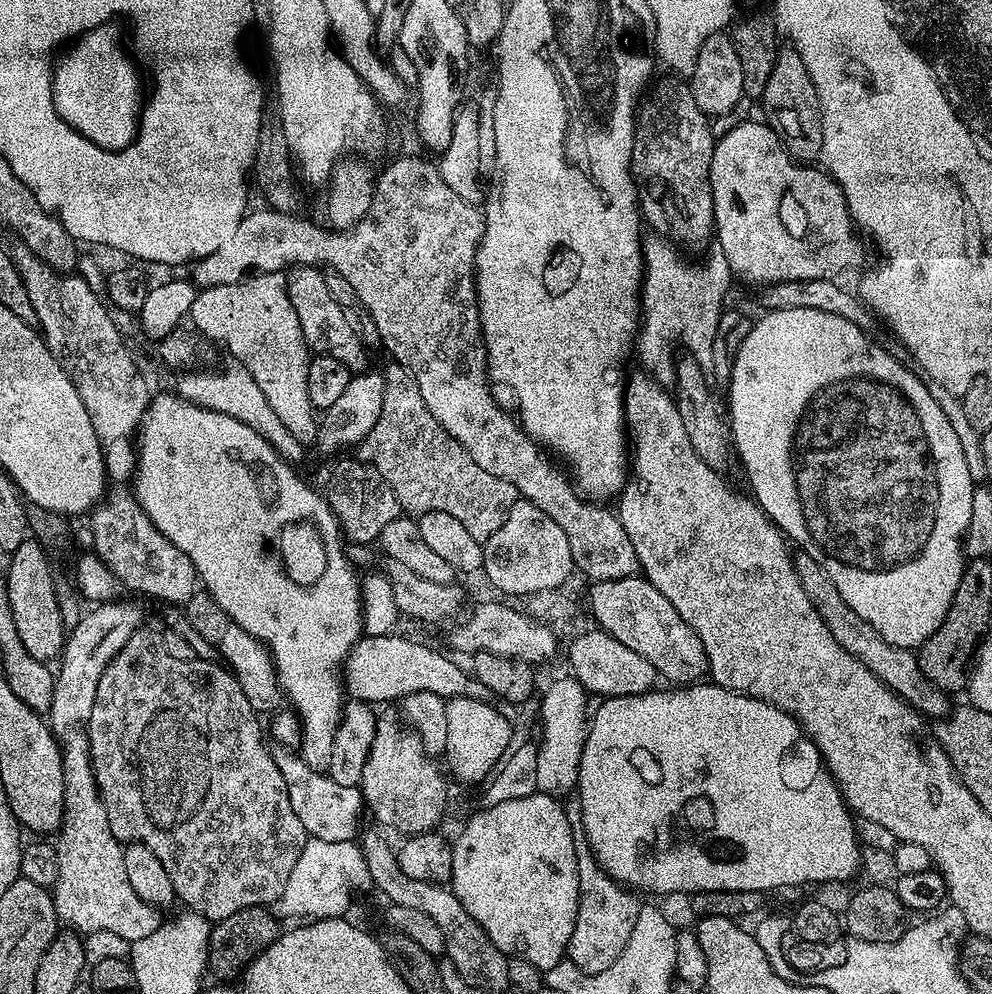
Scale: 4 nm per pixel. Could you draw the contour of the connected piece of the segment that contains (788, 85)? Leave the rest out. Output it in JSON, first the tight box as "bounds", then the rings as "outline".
{"bounds":[762,46,822,162],"outline":[[[784,46],[777,51],[770,78],[766,78],[762,103],[765,116],[763,119],[775,132],[789,156],[797,162],[815,161],[822,146],[820,103],[814,82],[806,70],[806,62],[802,62],[795,48]]]}

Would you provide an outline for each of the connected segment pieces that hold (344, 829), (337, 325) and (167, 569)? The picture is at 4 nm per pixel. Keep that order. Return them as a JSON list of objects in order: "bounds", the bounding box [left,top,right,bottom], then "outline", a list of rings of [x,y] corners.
[{"bounds":[271,746,366,842],"outline":[[[276,746],[271,749],[271,753],[278,770],[282,770],[286,794],[290,794],[290,806],[294,806],[294,814],[298,814],[298,822],[302,822],[309,837],[322,842],[356,840],[360,811],[363,813],[366,808],[364,794],[359,787],[338,786],[338,782],[334,782],[331,776],[306,766],[304,757],[291,747]]]},{"bounds":[286,266,369,374],"outline":[[[297,266],[287,273],[286,283],[290,304],[294,306],[298,322],[302,326],[300,335],[309,349],[317,356],[338,358],[353,374],[365,371],[369,367],[369,349],[350,324],[347,312],[342,306],[338,306],[338,302],[334,302],[330,288],[326,286],[325,273],[316,266]]]},{"bounds":[90,488,197,606],"outline":[[[124,488],[107,489],[106,495],[90,513],[92,519],[92,544],[94,555],[112,571],[121,585],[132,592],[165,600],[168,606],[187,605],[191,596],[197,595],[196,567],[171,544],[150,522],[150,518],[136,501],[135,495]]]}]

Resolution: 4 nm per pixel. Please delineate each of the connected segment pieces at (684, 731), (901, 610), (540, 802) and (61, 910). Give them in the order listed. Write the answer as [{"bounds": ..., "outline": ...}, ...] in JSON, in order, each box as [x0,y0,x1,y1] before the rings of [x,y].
[{"bounds":[578,682,862,894],"outline":[[[693,682],[687,686],[672,686],[669,687],[669,692],[653,690],[643,692],[642,694],[634,694],[633,696],[610,696],[601,699],[599,701],[600,709],[596,713],[591,713],[590,723],[587,725],[584,749],[581,752],[578,795],[582,802],[582,822],[586,826],[586,838],[600,867],[616,883],[623,884],[632,890],[641,888],[644,892],[686,892],[685,894],[704,891],[758,891],[763,894],[768,894],[771,888],[792,888],[795,884],[824,884],[827,880],[850,879],[855,874],[856,867],[859,869],[862,864],[862,844],[858,839],[858,828],[854,823],[853,813],[850,811],[848,805],[844,803],[844,795],[840,793],[840,787],[832,779],[832,774],[829,772],[827,766],[824,765],[824,759],[822,759],[819,750],[814,746],[814,742],[805,737],[800,723],[790,714],[786,714],[766,702],[756,700],[752,696],[743,696],[740,692],[731,692],[711,682],[705,682],[705,684],[700,683],[704,682]]]},{"bounds":[726,308,974,649],"outline":[[[795,308],[765,311],[763,315],[761,320],[753,323],[750,334],[746,334],[734,358],[732,383],[726,388],[726,416],[730,421],[732,445],[736,447],[743,475],[748,475],[751,495],[793,545],[813,544],[820,548],[819,555],[825,556],[822,563],[828,570],[828,576],[834,586],[838,586],[838,594],[846,598],[846,606],[850,606],[858,618],[866,618],[866,622],[870,622],[870,626],[874,626],[886,642],[899,648],[919,649],[924,640],[938,630],[942,618],[946,618],[946,610],[950,610],[954,590],[958,590],[958,582],[964,573],[966,557],[962,541],[970,522],[974,483],[961,443],[949,419],[930,396],[927,383],[923,379],[920,381],[908,364],[898,363],[883,343],[875,344],[865,329],[854,326],[854,322],[846,322],[846,318],[838,318],[838,314],[826,314],[823,310]]]},{"bounds":[452,794,580,970],"outline":[[[535,794],[474,812],[452,844],[452,893],[505,956],[517,956],[541,970],[552,968],[565,959],[580,901],[574,838],[570,834],[570,822],[566,822],[564,805],[555,796]]]},{"bounds":[52,730,161,942],"outline":[[[80,730],[68,733],[62,744],[62,753],[65,772],[64,817],[55,837],[57,840],[54,840],[58,858],[58,878],[52,892],[56,919],[61,925],[66,924],[64,926],[80,934],[108,930],[110,934],[118,934],[130,942],[146,938],[146,934],[154,934],[154,930],[160,928],[161,913],[152,905],[142,902],[142,898],[134,894],[134,886],[130,886],[130,878],[126,878],[124,848],[121,841],[114,838],[110,830],[110,822],[106,818],[106,808],[94,778],[87,735]]]}]

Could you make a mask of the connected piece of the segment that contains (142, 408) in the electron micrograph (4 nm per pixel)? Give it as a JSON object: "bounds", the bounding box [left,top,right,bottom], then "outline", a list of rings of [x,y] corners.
{"bounds":[10,242,150,484],"outline":[[[23,242],[11,245],[10,251],[26,286],[26,294],[30,294],[30,302],[34,302],[39,331],[58,363],[67,370],[78,390],[78,398],[82,398],[86,406],[86,414],[90,414],[94,434],[104,455],[107,479],[116,484],[124,484],[127,480],[129,483],[136,470],[138,455],[134,437],[148,409],[150,391],[131,350],[124,345],[119,326],[112,321],[109,305],[83,276],[55,272]]]}

